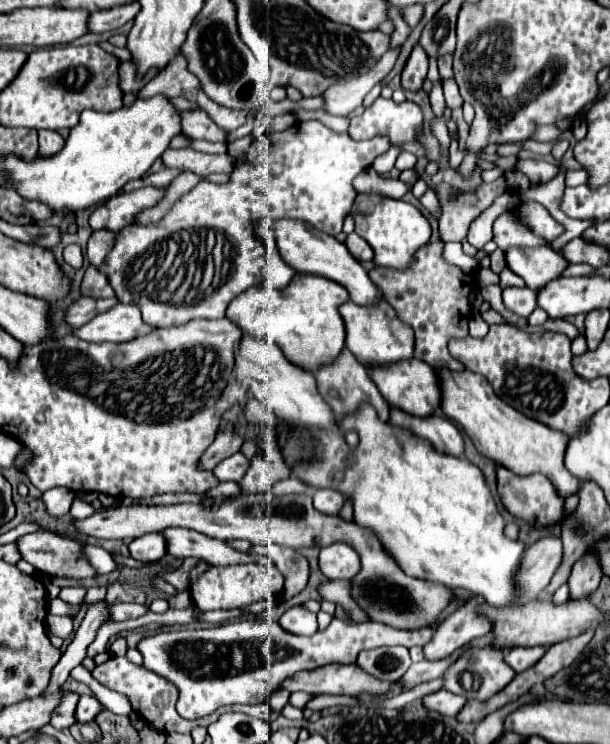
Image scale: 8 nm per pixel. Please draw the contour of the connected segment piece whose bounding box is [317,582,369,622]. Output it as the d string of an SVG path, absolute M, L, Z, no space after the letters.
M323 582L317 588L319 596L327 602L333 602L337 606L341 606L351 622L367 622L369 616L365 610L361 610L355 600L351 598L351 582Z

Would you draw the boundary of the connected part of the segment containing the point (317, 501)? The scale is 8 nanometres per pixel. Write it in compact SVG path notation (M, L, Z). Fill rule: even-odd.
M329 488L317 490L313 494L313 506L321 514L339 514L343 502L345 502L343 496L339 492L335 492L335 490L329 490Z

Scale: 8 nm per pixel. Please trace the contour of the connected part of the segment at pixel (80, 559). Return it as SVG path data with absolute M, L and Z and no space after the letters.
M27 534L17 540L23 560L33 564L47 576L59 576L69 580L97 578L95 568L83 556L79 542L65 540L55 534Z

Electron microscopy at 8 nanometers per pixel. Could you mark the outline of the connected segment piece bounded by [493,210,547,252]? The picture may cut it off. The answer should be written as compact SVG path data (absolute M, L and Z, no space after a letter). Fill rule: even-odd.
M507 210L503 212L493 226L493 240L497 242L497 246L507 252L509 248L521 246L521 248L535 248L535 246L543 246L547 244L547 240L543 240L541 236L537 236L529 226L521 224L517 220L517 214Z

